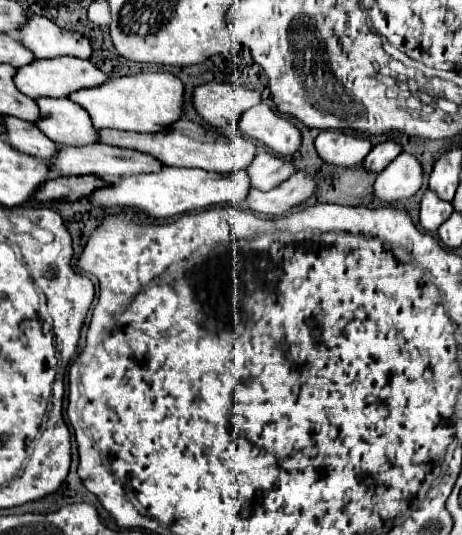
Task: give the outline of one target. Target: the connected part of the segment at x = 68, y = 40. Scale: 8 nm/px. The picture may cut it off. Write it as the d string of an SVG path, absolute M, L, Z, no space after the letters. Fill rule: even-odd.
M31 16L27 26L21 26L21 42L37 56L37 58L57 58L57 56L73 56L73 58L91 58L91 42L79 32L69 32L47 20L45 16Z

